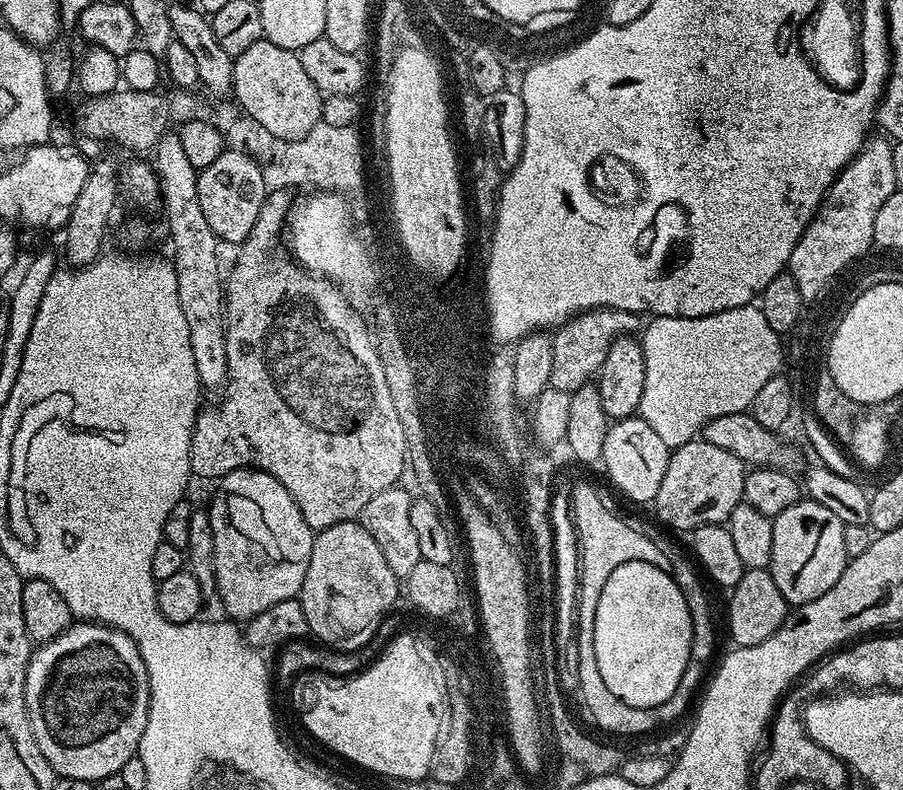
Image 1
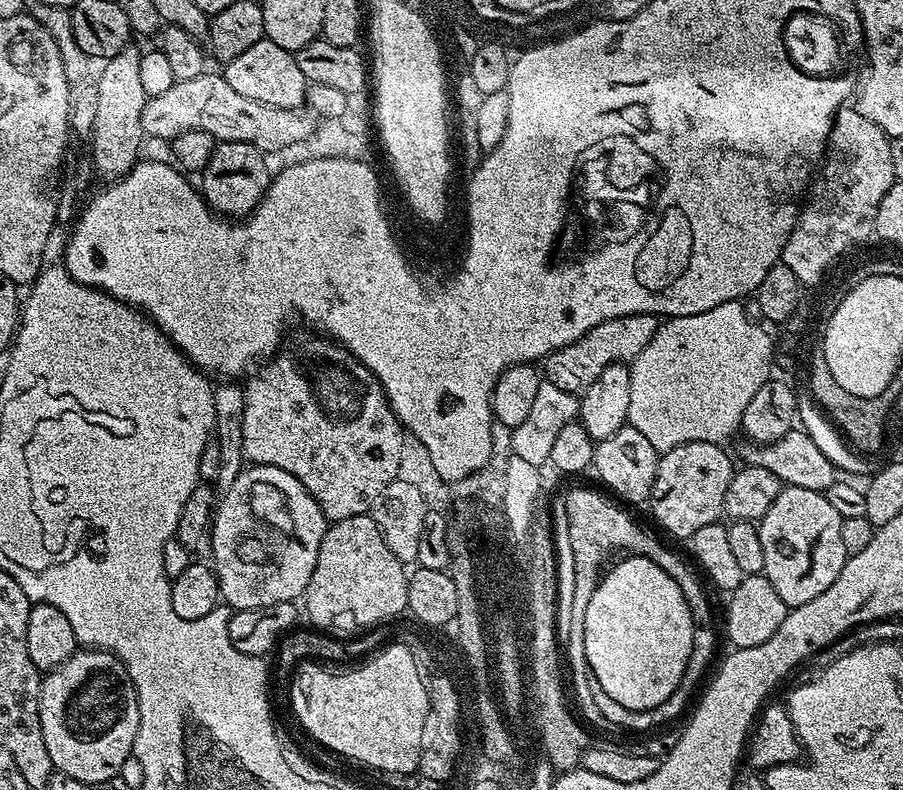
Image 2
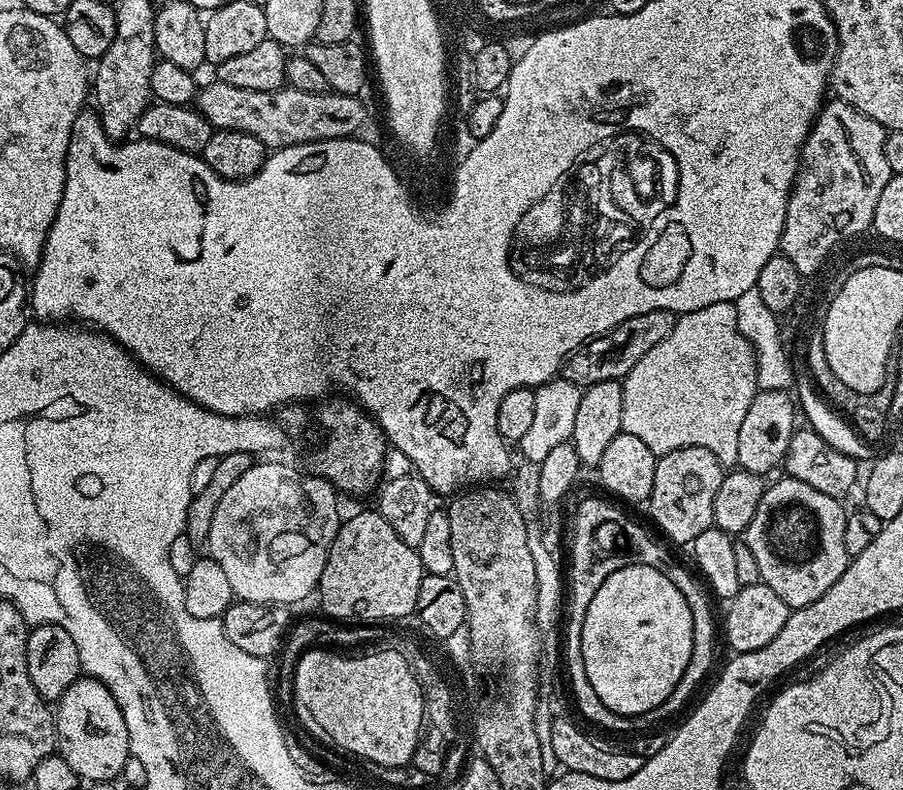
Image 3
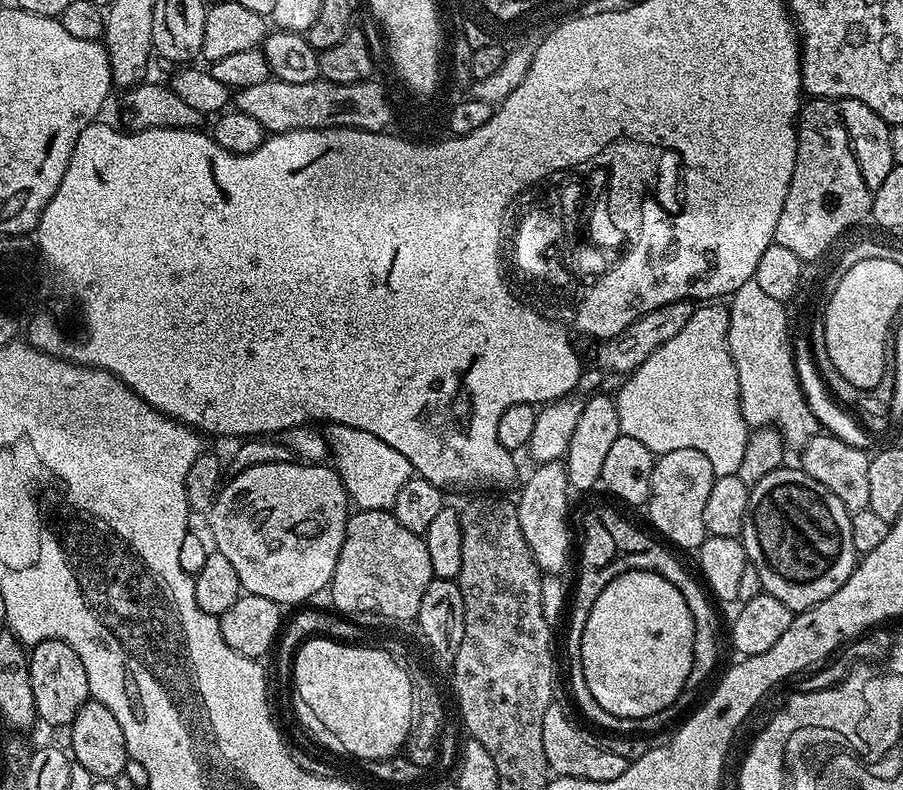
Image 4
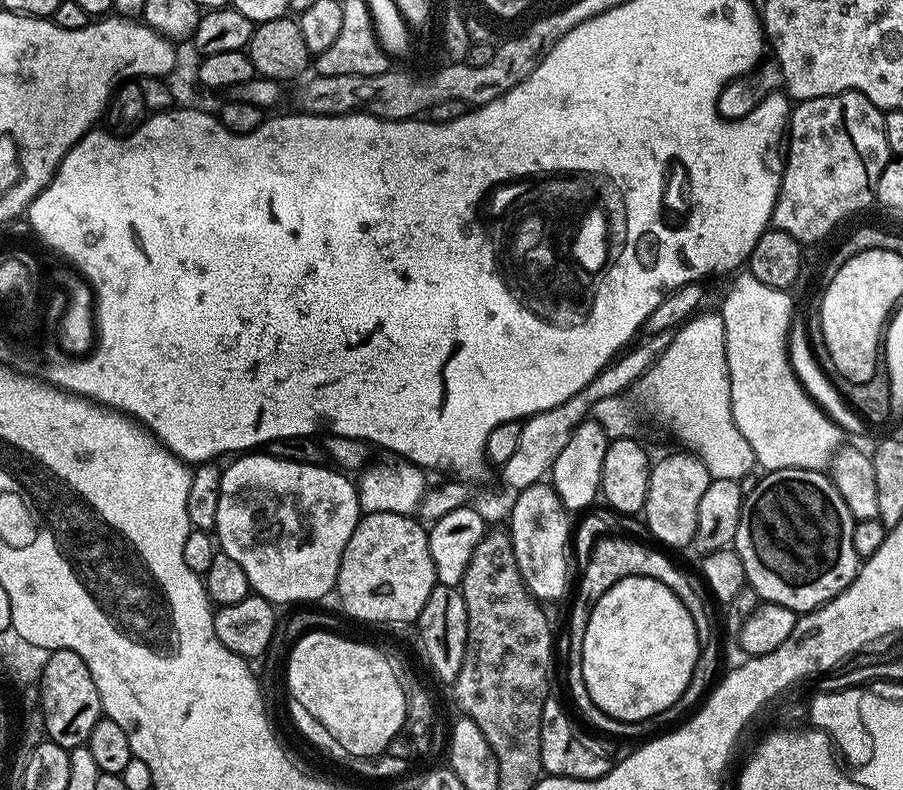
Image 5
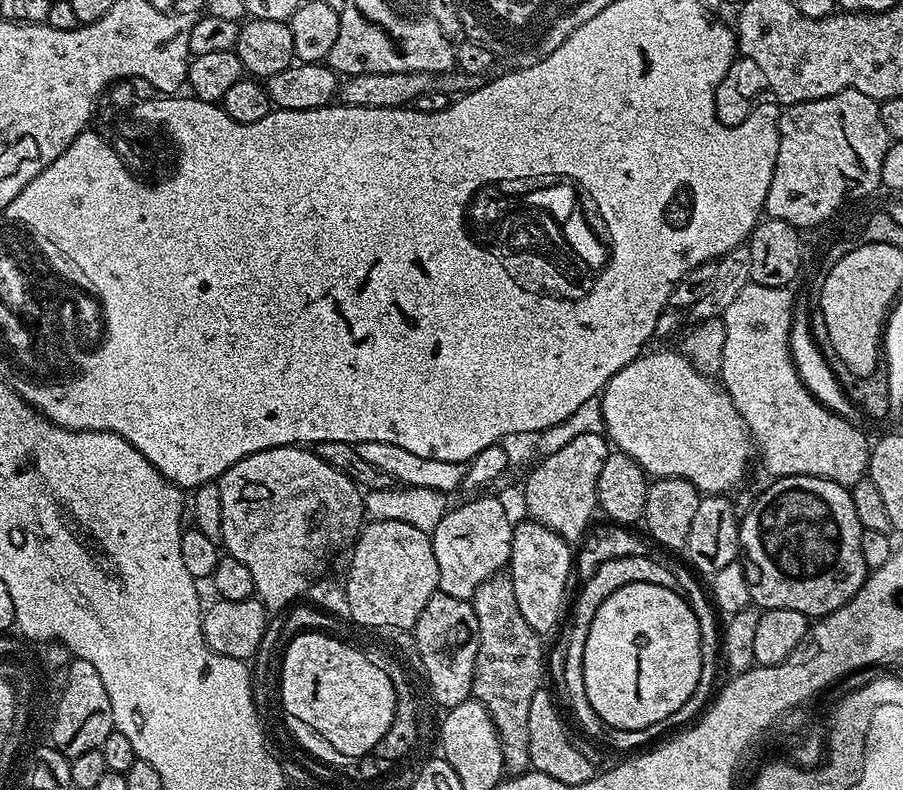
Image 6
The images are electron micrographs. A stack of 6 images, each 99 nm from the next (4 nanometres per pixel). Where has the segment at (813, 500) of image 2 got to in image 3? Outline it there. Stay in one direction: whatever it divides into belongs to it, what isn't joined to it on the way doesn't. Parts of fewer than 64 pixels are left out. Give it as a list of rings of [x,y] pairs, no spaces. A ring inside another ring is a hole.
[[[781,475],[781,480],[776,480],[765,487],[762,494],[762,502],[758,502],[758,511],[754,518],[750,518],[750,526],[743,533],[743,543],[750,546],[750,554],[758,562],[758,574],[760,583],[770,586],[782,602],[786,602],[789,609],[795,610],[802,606],[810,606],[848,568],[850,557],[846,554],[845,531],[846,531],[846,508],[841,501],[830,494],[822,494],[822,490],[814,490],[814,486],[806,486],[806,482],[798,482],[792,476]]]

